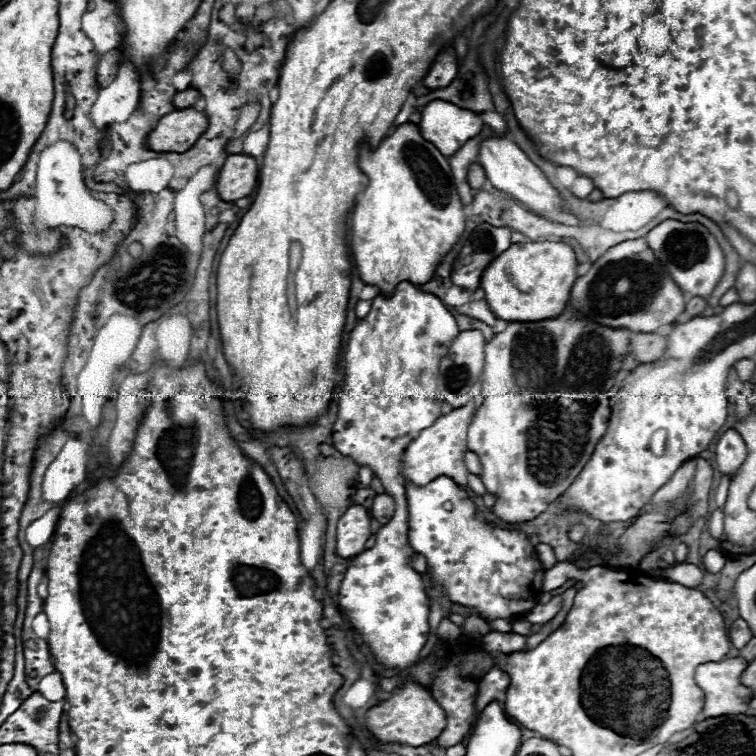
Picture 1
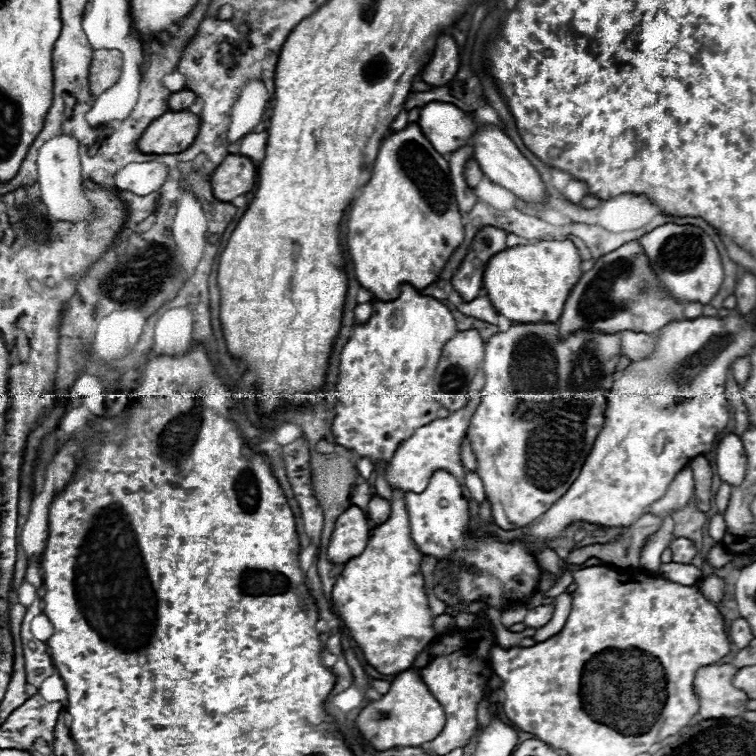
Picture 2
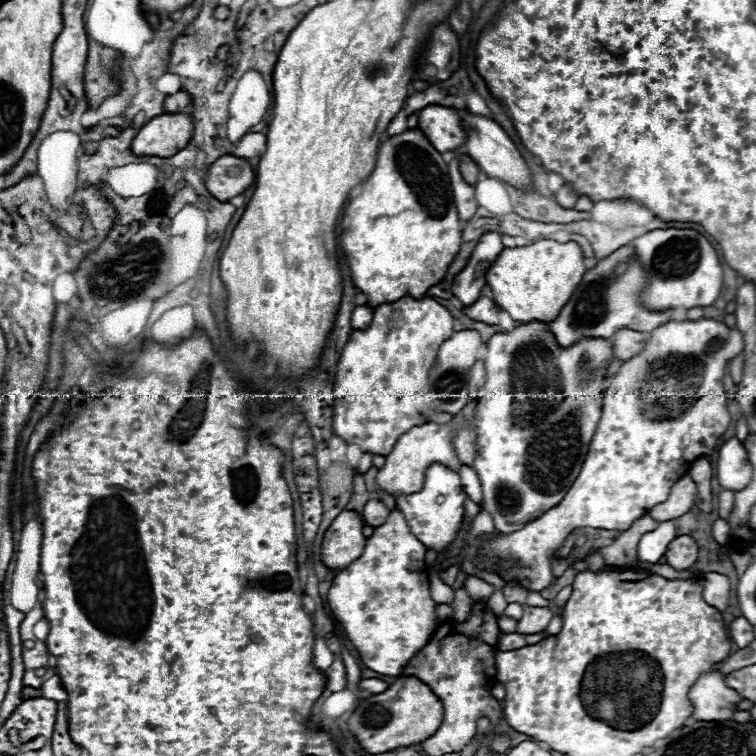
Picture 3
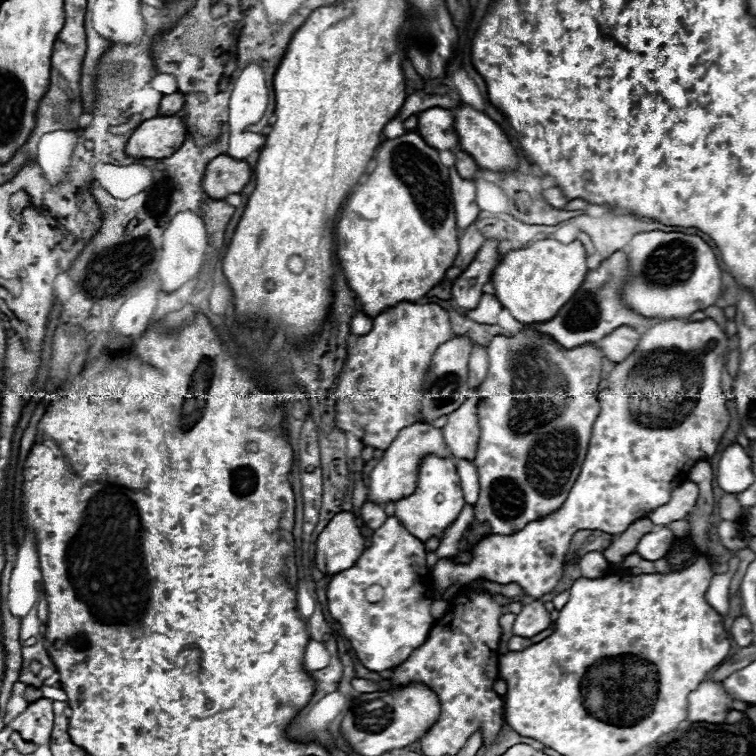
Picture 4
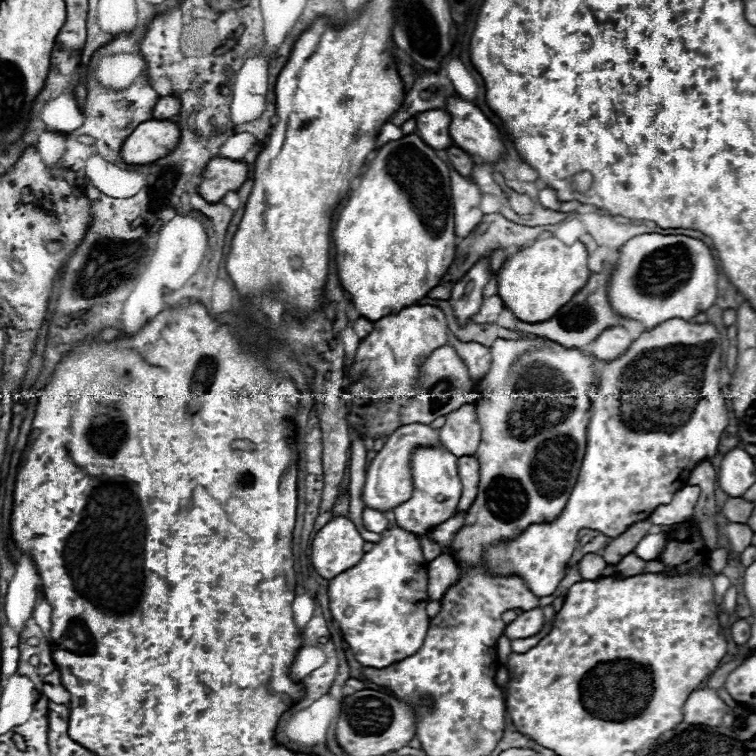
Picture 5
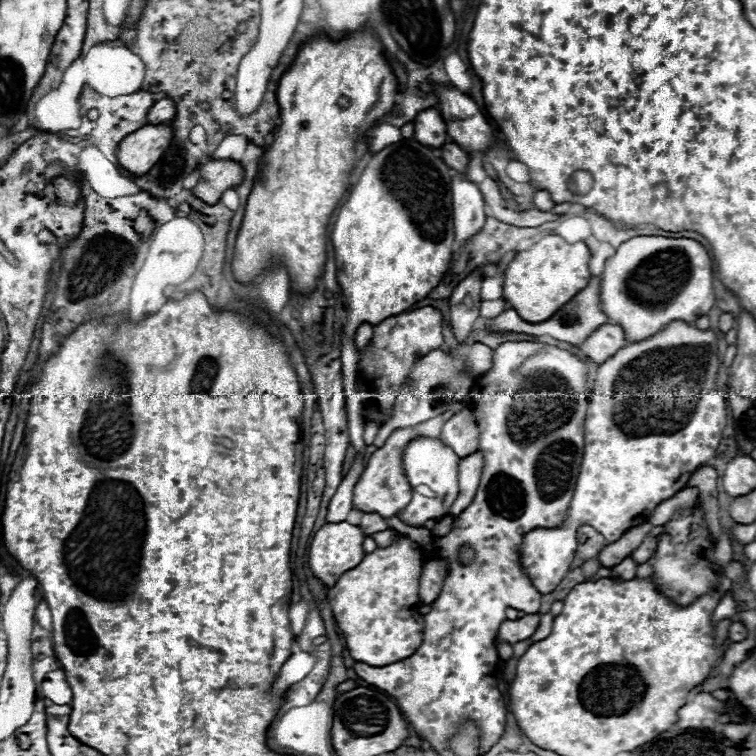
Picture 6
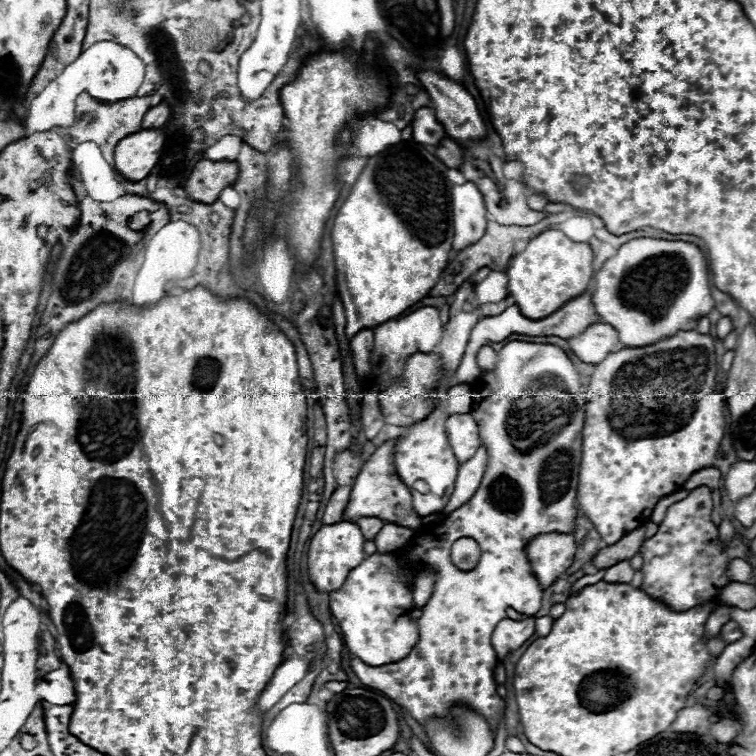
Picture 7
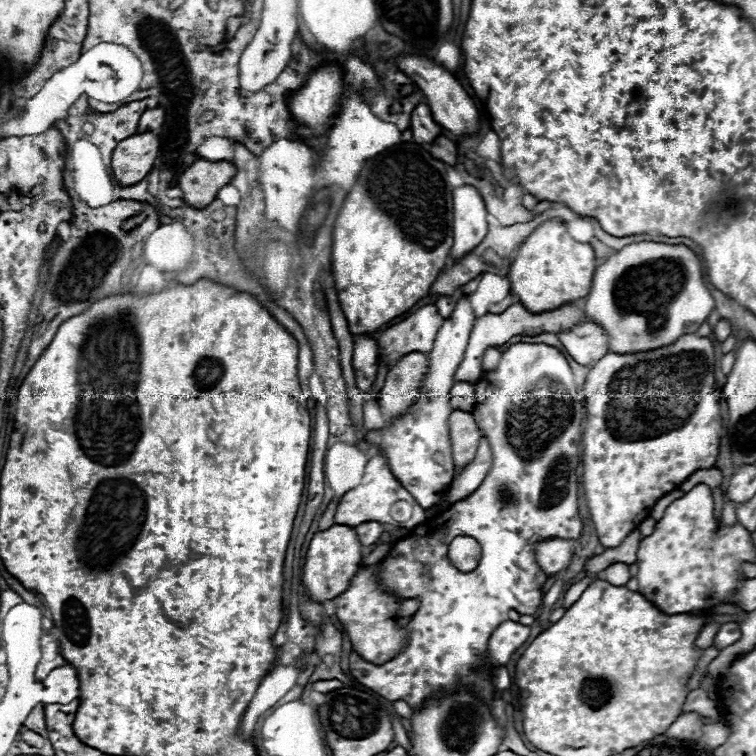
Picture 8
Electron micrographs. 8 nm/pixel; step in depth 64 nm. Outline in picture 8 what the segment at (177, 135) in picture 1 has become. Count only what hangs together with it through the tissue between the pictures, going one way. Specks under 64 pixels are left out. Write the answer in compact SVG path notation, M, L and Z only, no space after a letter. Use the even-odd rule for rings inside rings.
M142 132L118 142L112 154L112 174L122 186L138 184L154 166L160 138L154 132Z

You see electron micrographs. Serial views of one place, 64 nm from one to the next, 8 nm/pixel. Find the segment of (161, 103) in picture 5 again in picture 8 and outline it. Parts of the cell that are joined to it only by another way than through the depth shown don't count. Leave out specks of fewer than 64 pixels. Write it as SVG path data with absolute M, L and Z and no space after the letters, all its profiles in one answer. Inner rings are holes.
M152 108L152 110L146 110L138 122L138 132L152 132L152 130L158 130L162 124L164 124L164 118L166 118L166 112L164 108Z

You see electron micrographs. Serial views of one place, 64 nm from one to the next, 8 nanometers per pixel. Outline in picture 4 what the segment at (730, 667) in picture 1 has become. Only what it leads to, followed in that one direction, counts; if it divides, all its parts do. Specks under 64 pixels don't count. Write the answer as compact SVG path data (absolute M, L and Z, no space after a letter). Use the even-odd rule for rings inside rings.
M706 678L688 696L688 720L720 724L732 710L732 702L734 698L724 690L722 682Z

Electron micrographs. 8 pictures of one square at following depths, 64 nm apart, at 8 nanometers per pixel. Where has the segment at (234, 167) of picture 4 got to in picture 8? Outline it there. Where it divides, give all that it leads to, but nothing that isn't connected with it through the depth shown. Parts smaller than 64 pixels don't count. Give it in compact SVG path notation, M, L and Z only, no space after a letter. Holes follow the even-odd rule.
M196 160L178 178L178 188L184 192L184 202L196 208L208 206L218 190L236 176L232 162L208 162Z

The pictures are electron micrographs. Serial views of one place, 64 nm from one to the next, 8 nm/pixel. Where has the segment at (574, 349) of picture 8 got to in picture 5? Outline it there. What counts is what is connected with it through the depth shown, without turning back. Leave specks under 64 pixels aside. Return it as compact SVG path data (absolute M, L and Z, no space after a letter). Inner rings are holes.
M614 326L614 328L604 330L592 344L586 346L586 350L592 352L598 360L610 362L622 356L622 352L626 352L626 348L630 348L632 342L634 338L624 326Z

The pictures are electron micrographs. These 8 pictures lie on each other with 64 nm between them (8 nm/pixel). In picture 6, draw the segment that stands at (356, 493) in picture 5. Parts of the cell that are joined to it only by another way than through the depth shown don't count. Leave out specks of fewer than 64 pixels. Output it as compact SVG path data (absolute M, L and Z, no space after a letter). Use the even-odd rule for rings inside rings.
M402 138L386 146L382 152L374 154L364 168L358 184L350 190L348 200L338 212L330 240L336 254L338 284L348 302L348 324L344 326L344 348L342 348L342 376L350 444L358 458L364 458L366 444L363 440L364 417L362 410L369 393L361 393L357 385L358 350L348 342L362 322L378 324L388 316L396 316L426 298L432 288L436 288L450 266L452 244L454 244L454 224L452 224L452 196L450 196L450 168L442 158L434 154L430 146L420 144L416 138ZM388 528L382 532L372 534L371 538L376 542L377 546L385 548L394 542L394 536L398 534L399 533L395 529Z

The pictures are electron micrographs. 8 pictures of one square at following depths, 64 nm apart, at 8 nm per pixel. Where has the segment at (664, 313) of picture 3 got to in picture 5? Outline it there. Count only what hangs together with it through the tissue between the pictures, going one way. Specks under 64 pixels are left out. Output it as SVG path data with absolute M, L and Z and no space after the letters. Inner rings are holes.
M606 262L602 272L598 274L590 274L588 282L584 288L580 288L574 298L564 304L550 320L546 322L536 322L536 324L528 324L528 322L522 322L522 320L516 320L516 326L526 332L526 334L536 334L536 336L544 336L544 338L550 338L566 348L584 348L586 344L594 342L606 328L612 328L612 326L620 326L626 322L626 318L622 318L620 314L616 314L610 306L610 300L608 300L608 284L610 284L610 276L614 272L614 262Z

